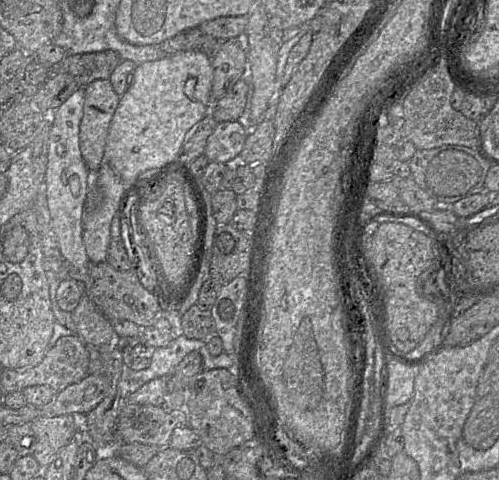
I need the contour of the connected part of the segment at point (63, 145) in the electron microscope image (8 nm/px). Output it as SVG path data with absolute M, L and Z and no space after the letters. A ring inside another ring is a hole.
M80 87L51 114L45 183L50 227L63 259L76 267L89 268L89 258L82 239L82 214L94 174L87 168L80 151L79 131L84 100L85 90Z

